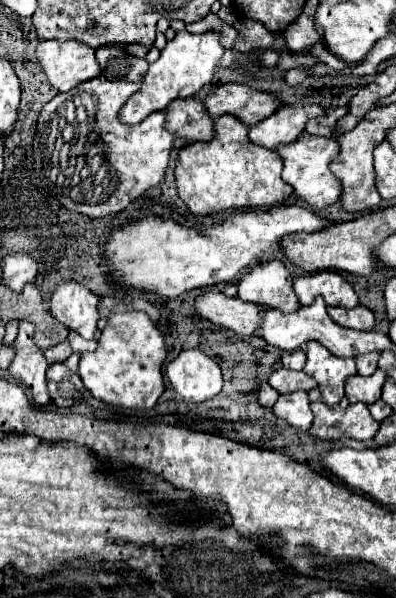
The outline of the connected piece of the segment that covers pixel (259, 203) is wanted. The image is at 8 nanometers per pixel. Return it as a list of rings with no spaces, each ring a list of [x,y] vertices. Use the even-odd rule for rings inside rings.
[[[233,115],[215,121],[215,135],[207,143],[187,143],[175,165],[177,193],[193,215],[211,215],[227,209],[271,209],[281,205],[293,189],[281,179],[283,161],[273,149],[259,147],[247,137],[249,127]]]

